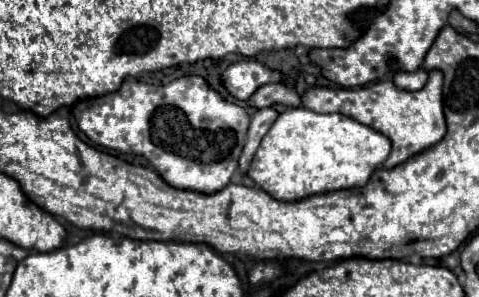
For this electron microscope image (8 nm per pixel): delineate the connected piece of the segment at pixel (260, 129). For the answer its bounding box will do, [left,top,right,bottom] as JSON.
[239,108,279,174]

